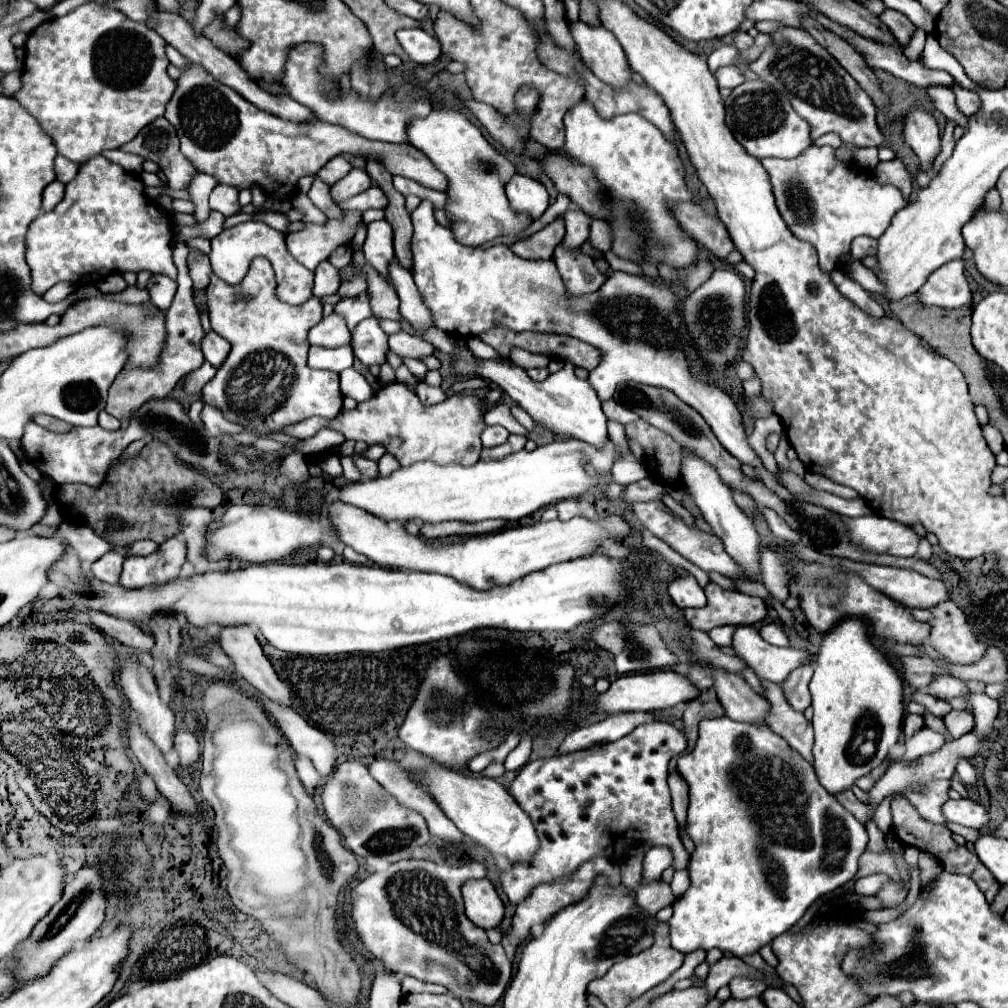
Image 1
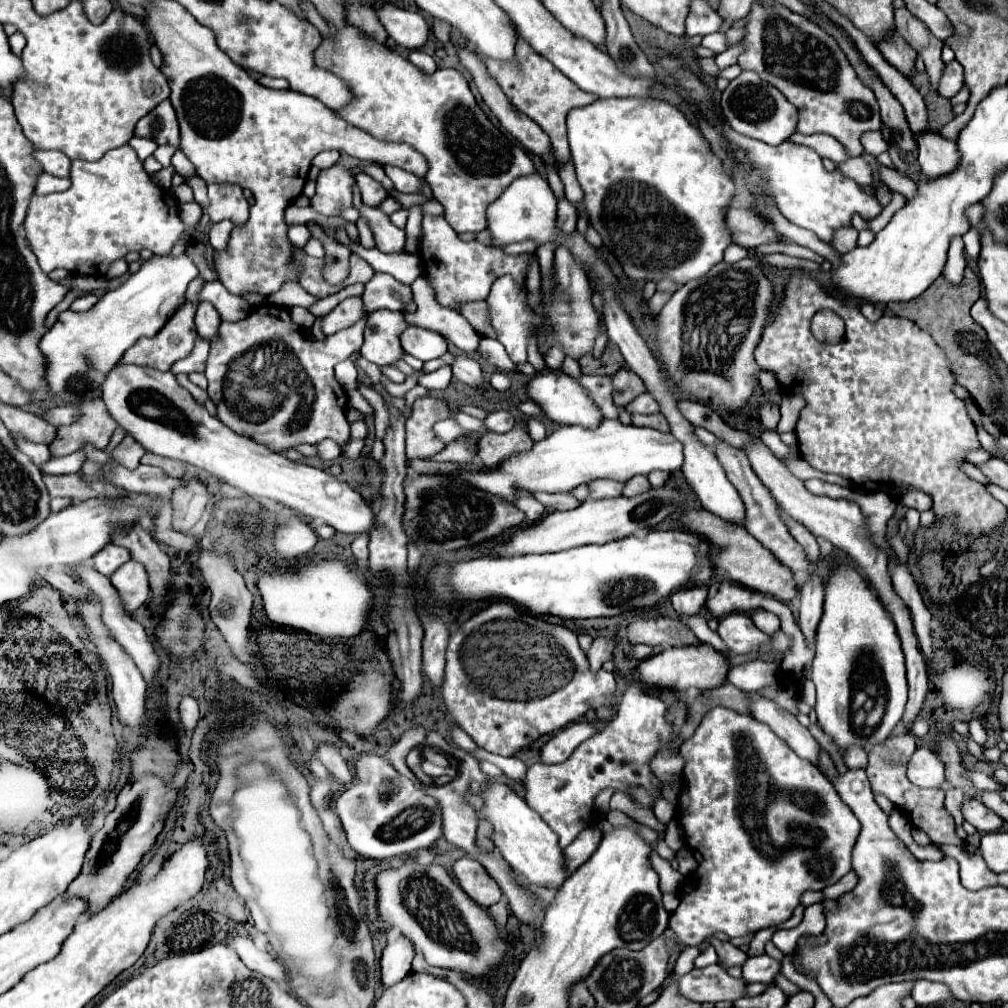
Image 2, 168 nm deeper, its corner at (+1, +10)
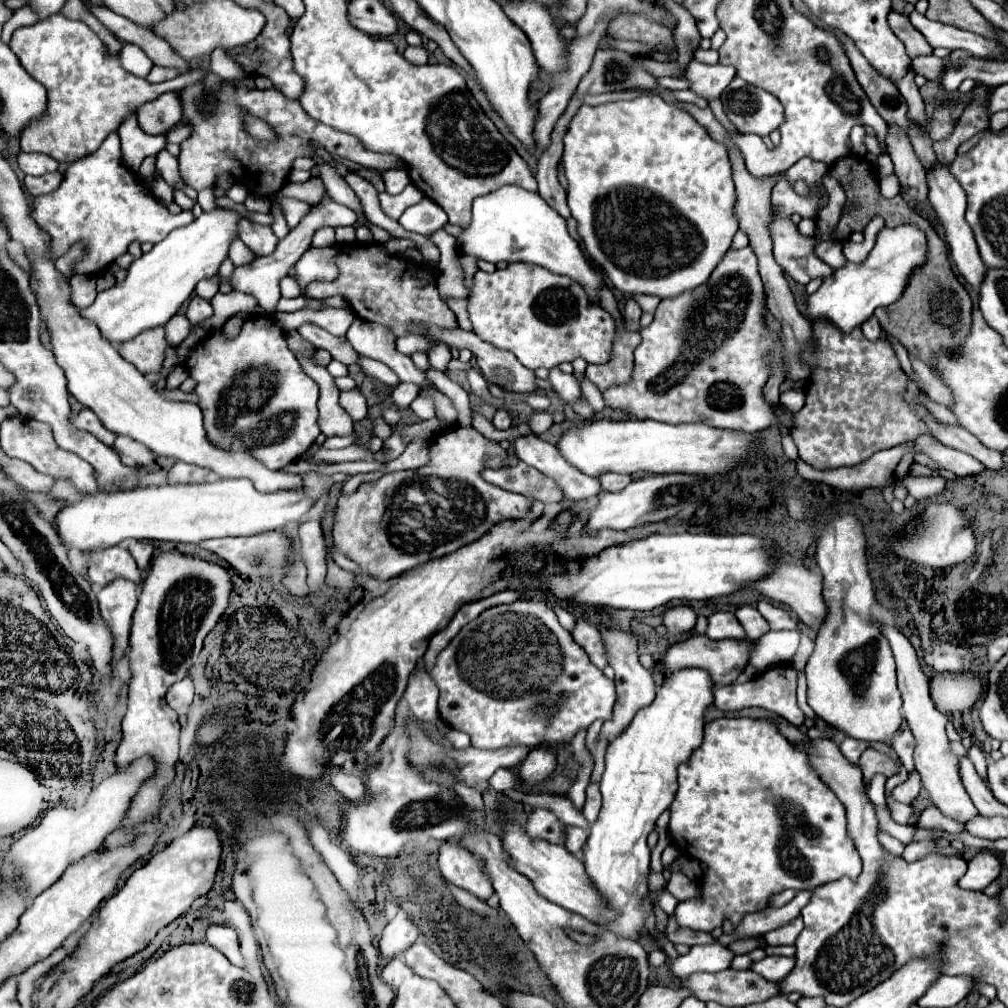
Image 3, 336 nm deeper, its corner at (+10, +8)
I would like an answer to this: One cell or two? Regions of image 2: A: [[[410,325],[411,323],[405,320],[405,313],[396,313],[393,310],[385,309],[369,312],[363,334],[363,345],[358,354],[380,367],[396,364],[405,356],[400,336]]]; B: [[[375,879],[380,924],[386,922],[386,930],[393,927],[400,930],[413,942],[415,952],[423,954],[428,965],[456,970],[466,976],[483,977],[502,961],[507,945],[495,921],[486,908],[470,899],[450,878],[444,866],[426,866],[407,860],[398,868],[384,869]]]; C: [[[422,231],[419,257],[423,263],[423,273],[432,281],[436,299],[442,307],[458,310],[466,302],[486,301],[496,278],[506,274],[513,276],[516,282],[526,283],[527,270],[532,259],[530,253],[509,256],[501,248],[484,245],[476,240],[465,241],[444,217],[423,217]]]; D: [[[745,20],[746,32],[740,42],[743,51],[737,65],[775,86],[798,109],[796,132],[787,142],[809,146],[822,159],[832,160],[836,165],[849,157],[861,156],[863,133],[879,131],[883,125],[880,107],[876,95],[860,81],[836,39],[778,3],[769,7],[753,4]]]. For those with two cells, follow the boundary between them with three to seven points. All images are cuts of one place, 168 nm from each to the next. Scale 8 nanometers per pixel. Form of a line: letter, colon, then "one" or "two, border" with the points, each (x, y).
A: one
B: one
C: one
D: two, border (796, 132), (802, 134), (829, 134), (843, 147), (848, 157)

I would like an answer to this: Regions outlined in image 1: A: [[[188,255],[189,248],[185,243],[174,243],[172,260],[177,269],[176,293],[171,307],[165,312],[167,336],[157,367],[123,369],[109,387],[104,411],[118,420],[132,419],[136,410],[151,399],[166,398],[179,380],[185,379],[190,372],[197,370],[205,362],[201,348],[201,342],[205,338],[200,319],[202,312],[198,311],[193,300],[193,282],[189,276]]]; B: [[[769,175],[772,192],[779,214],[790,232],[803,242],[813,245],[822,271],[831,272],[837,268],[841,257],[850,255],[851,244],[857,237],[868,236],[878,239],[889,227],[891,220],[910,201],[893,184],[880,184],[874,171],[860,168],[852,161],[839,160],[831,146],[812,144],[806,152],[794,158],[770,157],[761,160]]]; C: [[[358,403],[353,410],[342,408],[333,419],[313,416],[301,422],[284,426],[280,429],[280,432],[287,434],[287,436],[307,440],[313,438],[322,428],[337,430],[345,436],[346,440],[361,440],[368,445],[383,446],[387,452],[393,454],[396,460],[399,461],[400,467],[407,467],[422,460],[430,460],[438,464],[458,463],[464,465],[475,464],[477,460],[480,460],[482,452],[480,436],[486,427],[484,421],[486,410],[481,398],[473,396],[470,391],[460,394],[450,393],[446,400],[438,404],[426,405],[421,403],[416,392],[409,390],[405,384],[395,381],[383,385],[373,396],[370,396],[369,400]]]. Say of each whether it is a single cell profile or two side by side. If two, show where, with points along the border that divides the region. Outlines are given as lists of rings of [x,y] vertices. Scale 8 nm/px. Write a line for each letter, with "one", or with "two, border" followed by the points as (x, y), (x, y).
A: one
B: one
C: one

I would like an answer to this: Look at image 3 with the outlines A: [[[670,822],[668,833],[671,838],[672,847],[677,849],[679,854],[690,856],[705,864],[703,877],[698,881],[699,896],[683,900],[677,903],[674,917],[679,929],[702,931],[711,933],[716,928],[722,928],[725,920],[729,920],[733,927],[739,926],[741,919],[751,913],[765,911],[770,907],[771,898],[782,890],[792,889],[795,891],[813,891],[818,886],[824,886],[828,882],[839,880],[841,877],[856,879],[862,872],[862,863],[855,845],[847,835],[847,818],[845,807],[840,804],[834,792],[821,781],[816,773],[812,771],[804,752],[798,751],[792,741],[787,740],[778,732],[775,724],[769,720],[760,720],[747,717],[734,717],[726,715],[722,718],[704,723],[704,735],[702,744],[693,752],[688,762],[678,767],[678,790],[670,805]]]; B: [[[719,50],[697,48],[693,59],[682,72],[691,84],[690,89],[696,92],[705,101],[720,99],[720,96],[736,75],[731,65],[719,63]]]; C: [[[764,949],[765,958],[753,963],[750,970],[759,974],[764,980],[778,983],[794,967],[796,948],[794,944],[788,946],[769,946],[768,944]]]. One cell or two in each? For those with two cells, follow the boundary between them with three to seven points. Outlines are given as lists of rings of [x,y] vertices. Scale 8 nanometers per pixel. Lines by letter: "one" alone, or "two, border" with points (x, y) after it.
A: one
B: two, border (693, 59), (710, 64), (718, 63)
C: two, border (766, 955), (780, 954), (793, 957)

